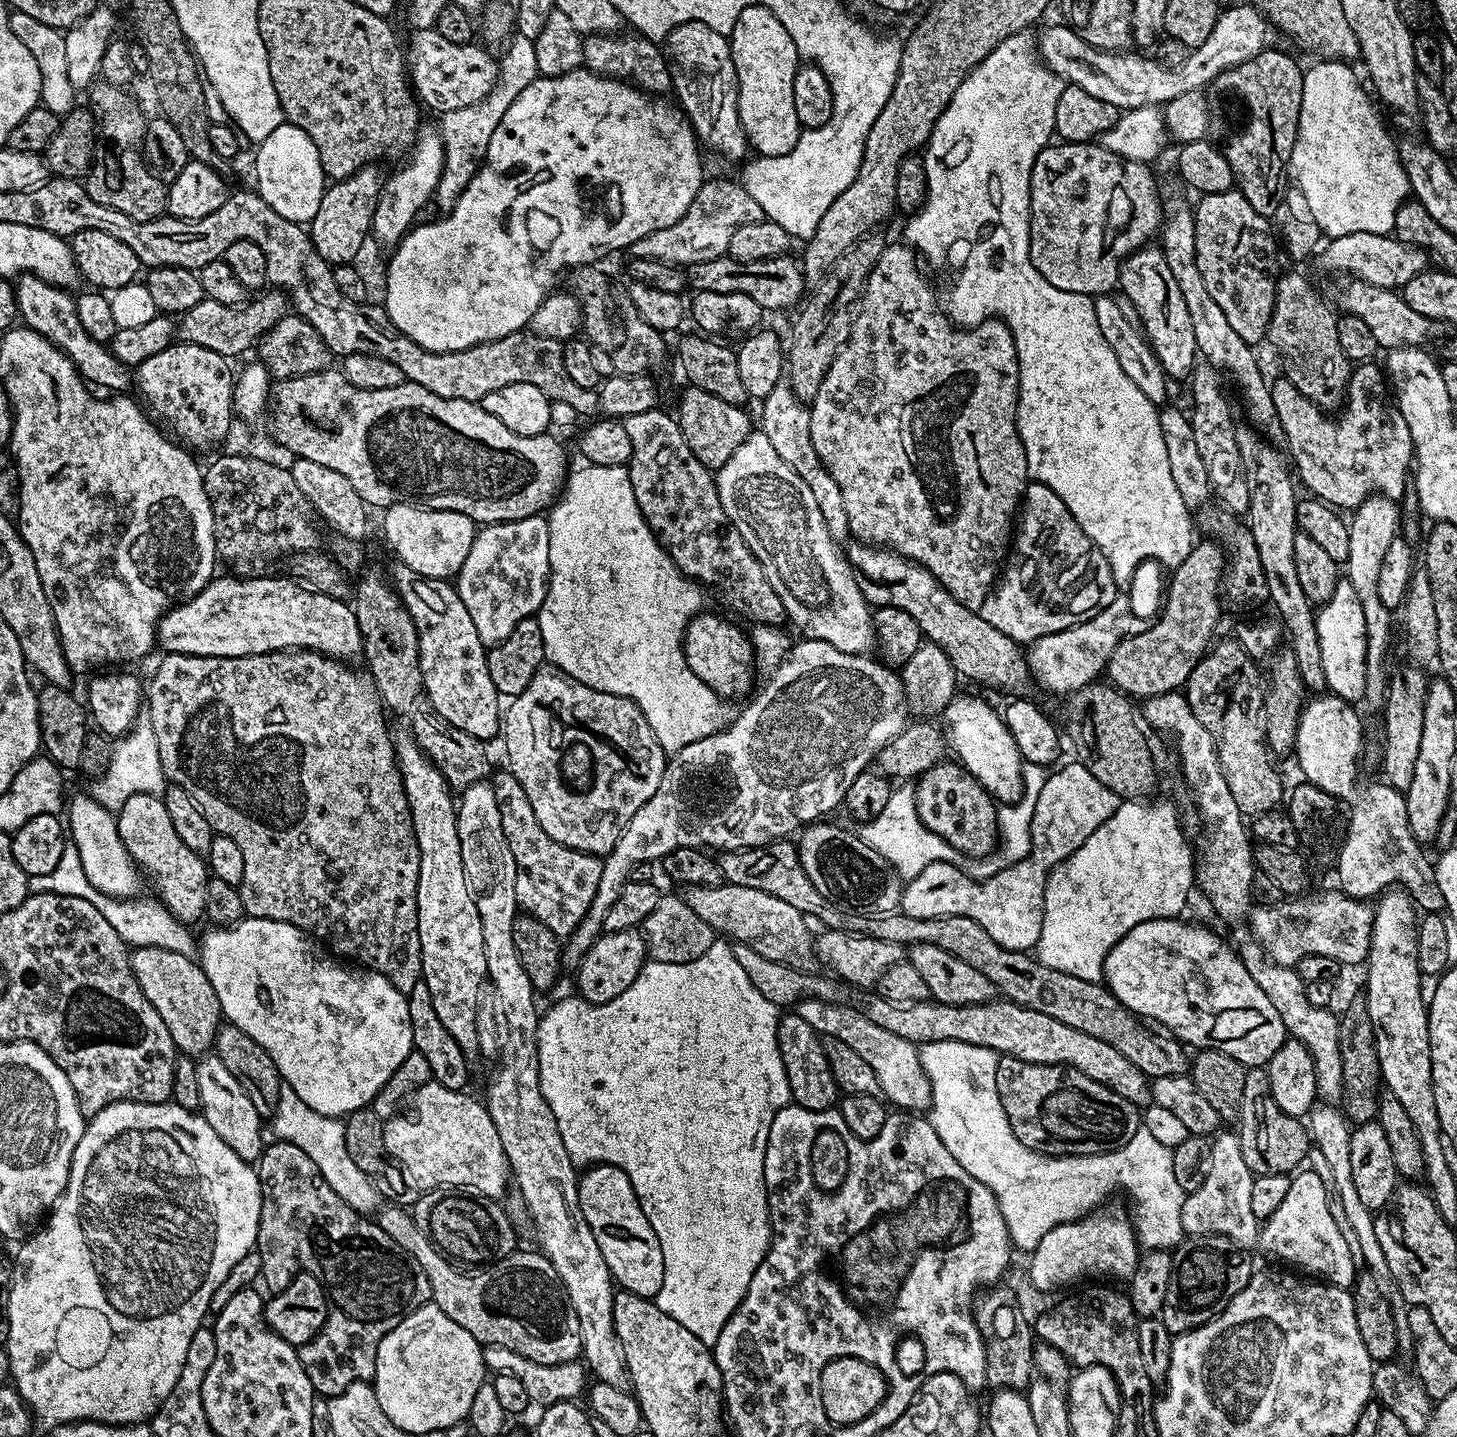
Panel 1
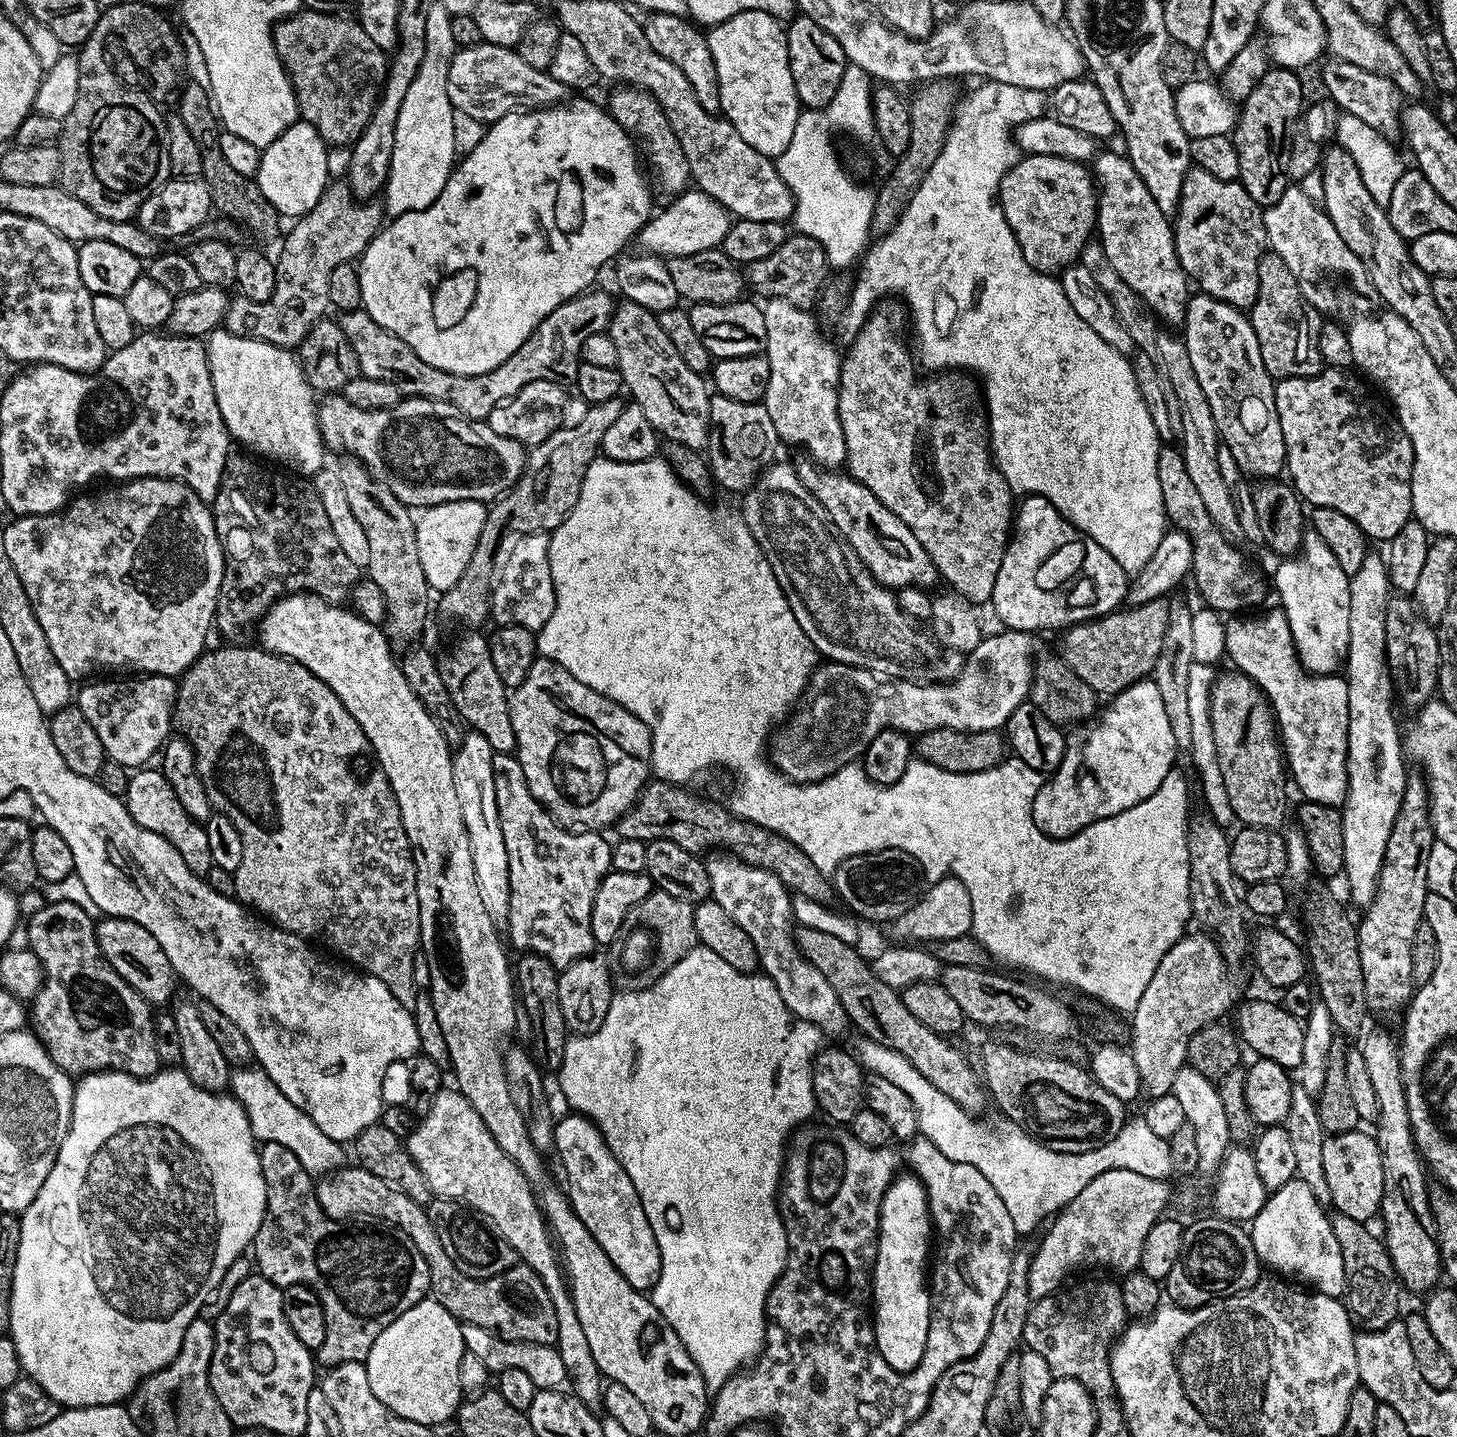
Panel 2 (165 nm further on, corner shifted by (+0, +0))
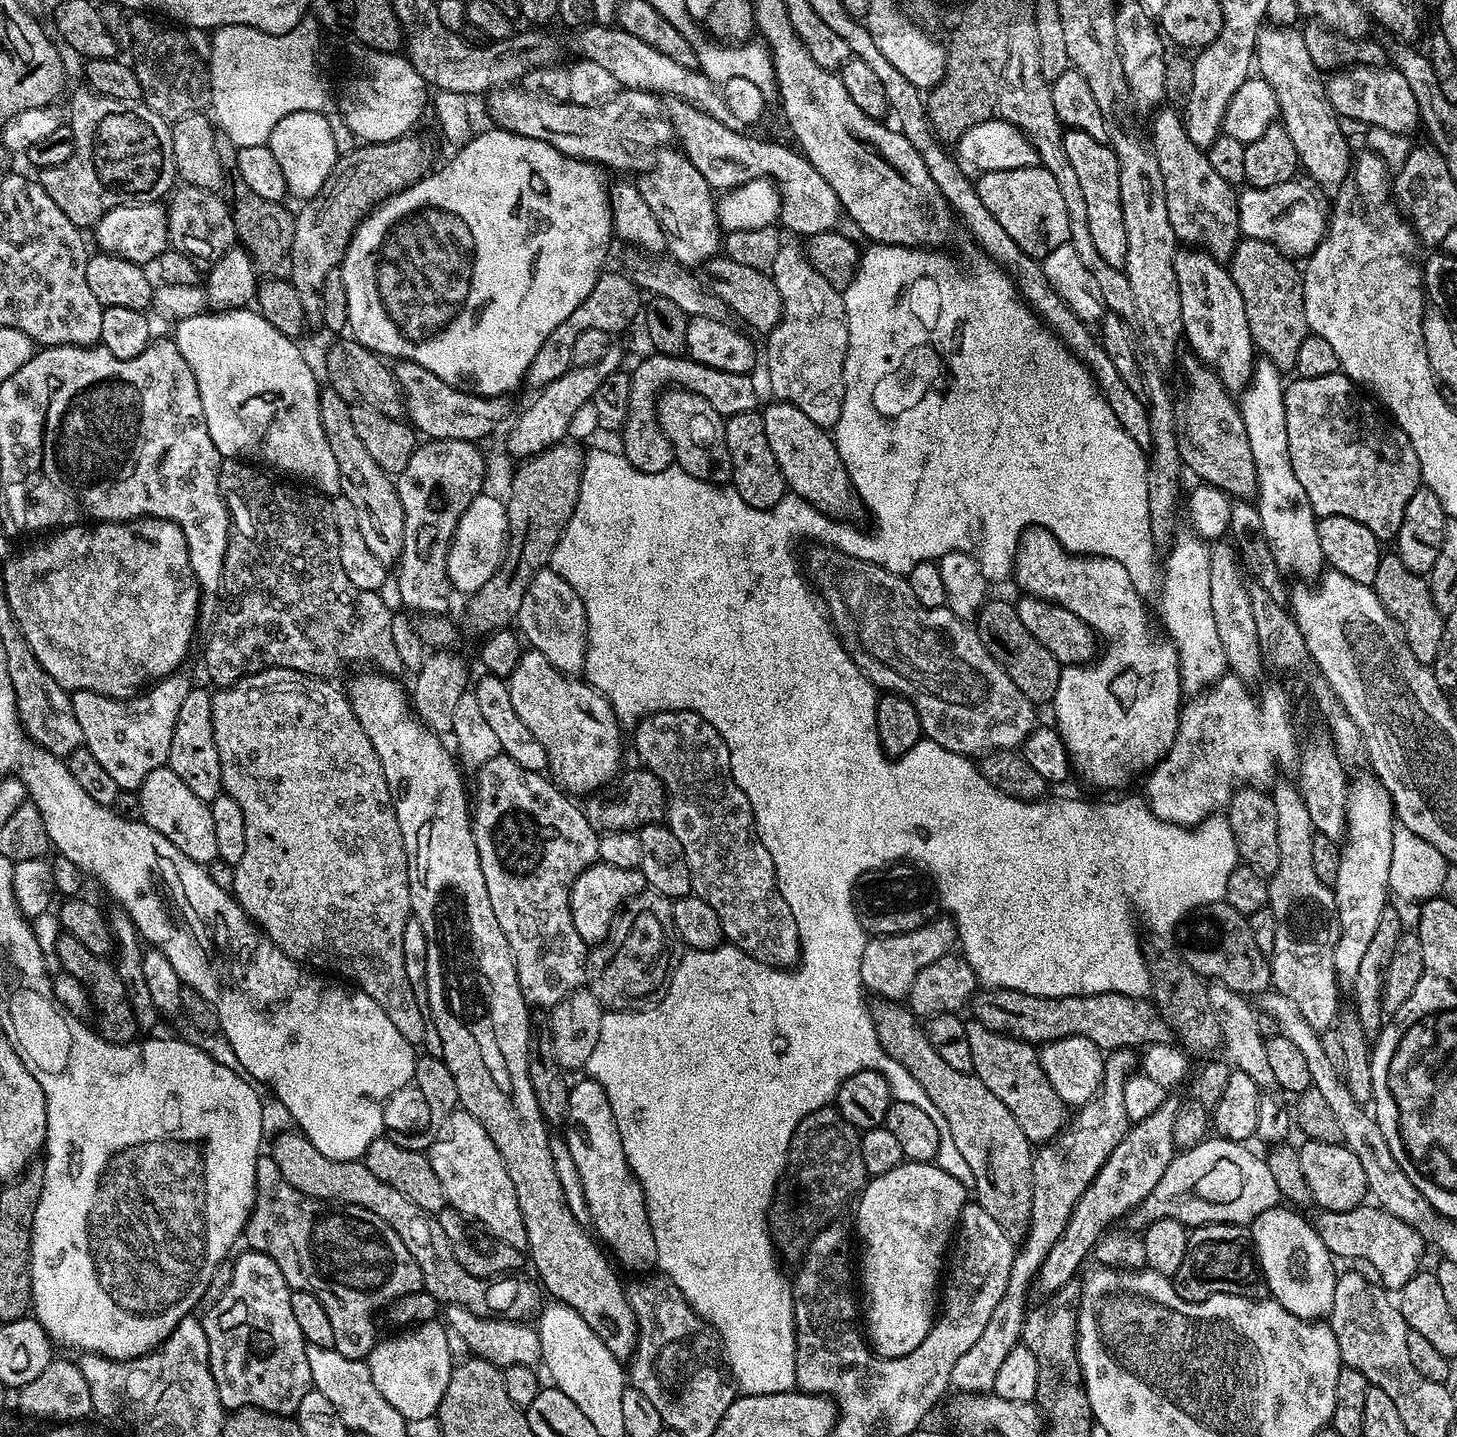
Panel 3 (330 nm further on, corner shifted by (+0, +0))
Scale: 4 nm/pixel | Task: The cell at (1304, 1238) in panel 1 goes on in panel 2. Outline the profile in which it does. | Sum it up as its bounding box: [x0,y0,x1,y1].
[1250,1179,1346,1297]

